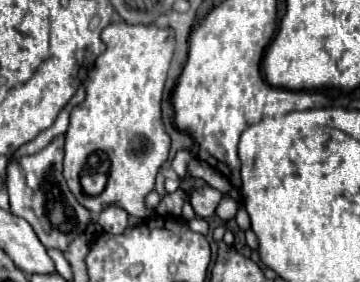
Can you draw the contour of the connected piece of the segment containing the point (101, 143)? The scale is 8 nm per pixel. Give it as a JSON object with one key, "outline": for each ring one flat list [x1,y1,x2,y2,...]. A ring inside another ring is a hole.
{"outline":[[125,21,107,25,101,39,107,49,97,57,85,81,85,101,71,111,71,123,65,133,63,175,77,201,93,215,99,215,109,205,117,205,129,215,145,219,151,215,145,207,145,195,153,191,155,177,169,159,169,135,161,121,161,95,175,53,175,39,169,27,129,25],[95,153,99,153,99,161,95,163,109,163,105,199,123,199,125,195,125,201,83,201,85,193,79,179,83,167,93,163,89,157]]}

